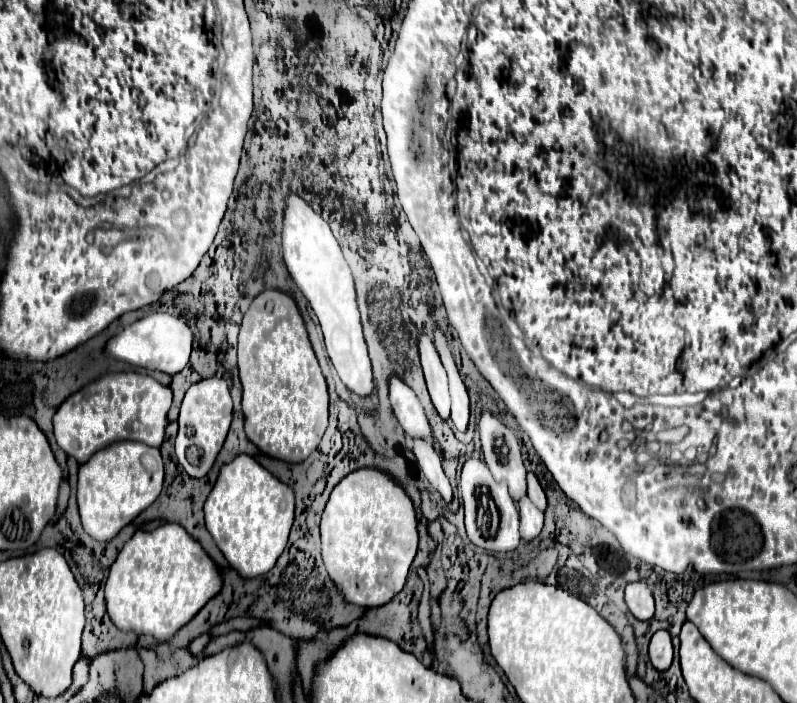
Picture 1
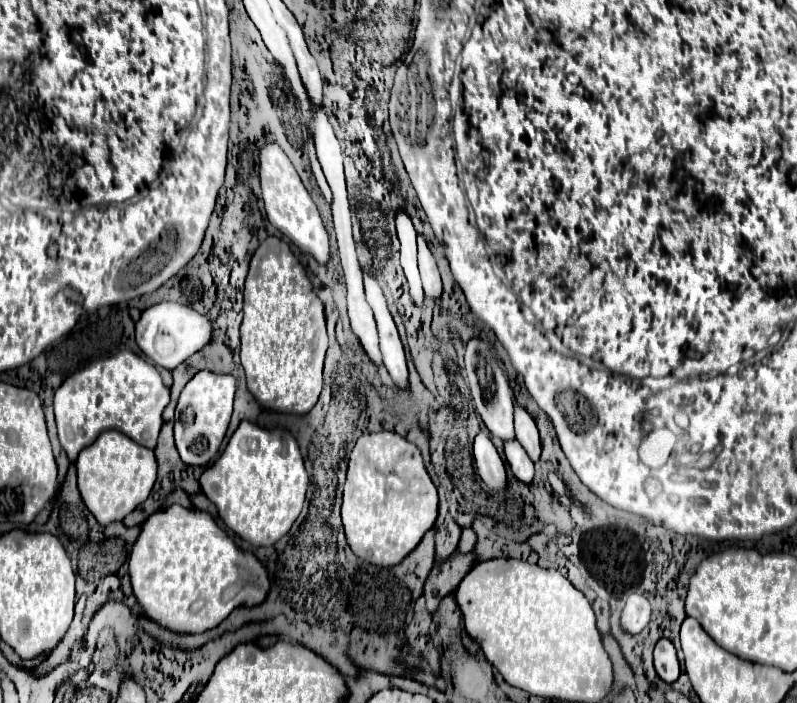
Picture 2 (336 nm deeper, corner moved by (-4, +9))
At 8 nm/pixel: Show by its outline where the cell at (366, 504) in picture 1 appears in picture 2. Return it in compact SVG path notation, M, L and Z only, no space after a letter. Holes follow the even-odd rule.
M390 431L362 435L350 453L348 477L344 485L344 503L342 503L342 523L352 551L358 557L370 561L372 565L392 567L400 563L410 551L416 549L424 533L434 527L436 515L438 515L438 491L424 467L420 449L414 443L400 437L398 433Z

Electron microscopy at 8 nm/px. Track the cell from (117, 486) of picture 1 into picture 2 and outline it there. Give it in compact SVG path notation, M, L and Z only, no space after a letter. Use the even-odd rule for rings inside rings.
M104 431L90 447L80 451L76 471L82 501L100 525L108 525L112 521L122 521L148 499L156 481L156 457L152 449L134 443L120 431Z

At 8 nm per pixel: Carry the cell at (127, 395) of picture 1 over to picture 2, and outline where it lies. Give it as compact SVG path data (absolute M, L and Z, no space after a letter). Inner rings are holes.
M120 351L76 371L56 389L54 413L60 445L70 463L74 463L78 453L94 443L102 431L118 429L138 445L154 449L164 423L162 411L168 401L170 389L162 385L162 377L156 367L132 351Z

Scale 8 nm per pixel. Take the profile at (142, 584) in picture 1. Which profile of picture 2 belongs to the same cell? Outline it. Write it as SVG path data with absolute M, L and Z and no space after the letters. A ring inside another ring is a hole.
M170 505L168 509L150 515L142 523L140 537L134 543L132 555L130 555L130 581L132 581L134 595L142 605L142 609L146 611L146 615L158 625L174 633L204 633L212 627L218 627L236 607L260 605L262 599L266 599L268 587L270 587L268 571L254 553L242 551L230 539L230 535L216 525L210 513L200 509L186 509L182 505ZM242 571L256 575L262 581L262 587L254 587L248 583L242 589L238 589L234 597L230 597L228 587L234 587L238 583L238 577Z

